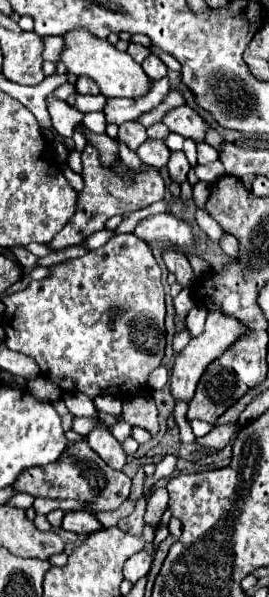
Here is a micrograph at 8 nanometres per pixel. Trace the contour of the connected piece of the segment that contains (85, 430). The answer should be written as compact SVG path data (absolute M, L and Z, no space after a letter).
M75 418L73 420L73 432L81 434L81 436L87 436L97 426L99 426L99 422L95 418Z

